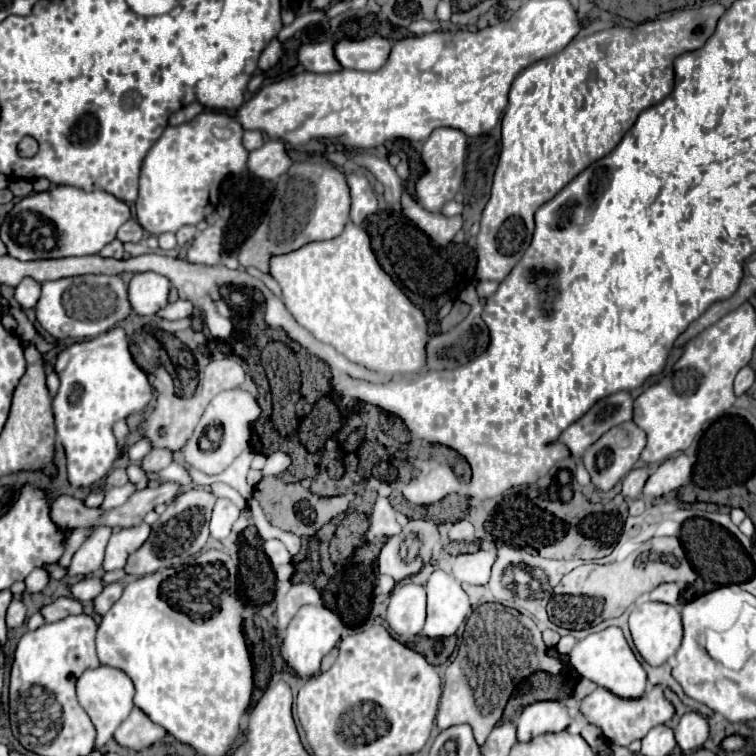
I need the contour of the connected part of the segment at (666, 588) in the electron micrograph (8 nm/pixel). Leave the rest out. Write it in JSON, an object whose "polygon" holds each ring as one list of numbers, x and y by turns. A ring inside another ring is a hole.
{"polygon":[[661,584,657,586,649,598,655,602,665,602,665,604,679,604,679,594,681,594,681,586,679,584]]}

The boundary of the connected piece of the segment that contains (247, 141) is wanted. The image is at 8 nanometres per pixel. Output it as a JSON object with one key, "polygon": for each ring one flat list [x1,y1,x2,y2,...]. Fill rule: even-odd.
{"polygon":[[245,130,245,134,243,134,243,146,249,152,261,148,261,144,263,144,263,134,261,132,257,132,257,130]]}

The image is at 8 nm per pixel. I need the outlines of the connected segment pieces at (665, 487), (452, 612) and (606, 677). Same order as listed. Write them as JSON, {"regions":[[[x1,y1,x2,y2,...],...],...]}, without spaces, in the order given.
{"regions":[[[685,454,673,456,665,460,659,468,655,468,643,488,643,494,647,498,659,498,663,494,669,494,673,490,679,490,687,480,691,478,691,460]],[[433,572,429,582,427,582,427,622,423,628,423,634,429,638,445,638,445,636,453,636,457,632,457,628,463,624,471,616,476,609,473,607,467,592,463,586,467,582,455,580,453,576,445,574,445,572]],[[609,626,601,632,595,632,583,640,579,640,573,648,573,652,567,656,567,666,573,668,581,678,587,678,595,682,601,688,607,688,619,698,635,700,645,694,647,688,647,672,635,658,633,650,629,648,623,632,615,626]]]}

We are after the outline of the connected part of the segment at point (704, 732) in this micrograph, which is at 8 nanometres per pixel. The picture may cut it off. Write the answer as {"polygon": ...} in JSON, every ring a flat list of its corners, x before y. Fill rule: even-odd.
{"polygon":[[687,712,675,728,675,740,685,754,701,748,703,742,707,740,707,736,709,736,709,724,697,712]]}

